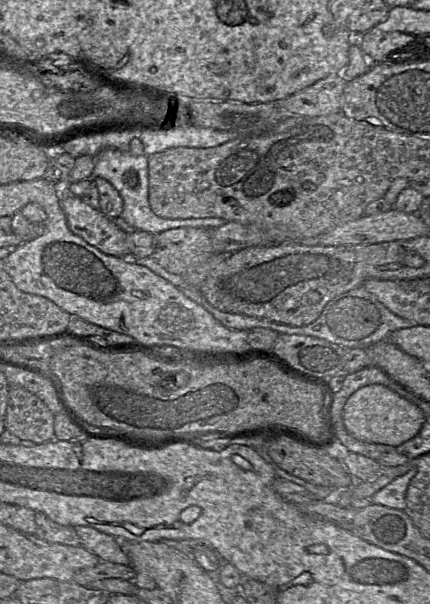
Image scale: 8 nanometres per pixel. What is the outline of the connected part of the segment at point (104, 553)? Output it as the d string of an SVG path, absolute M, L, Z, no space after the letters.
M74 526L82 546L99 557L101 561L130 565L121 540L89 526Z

